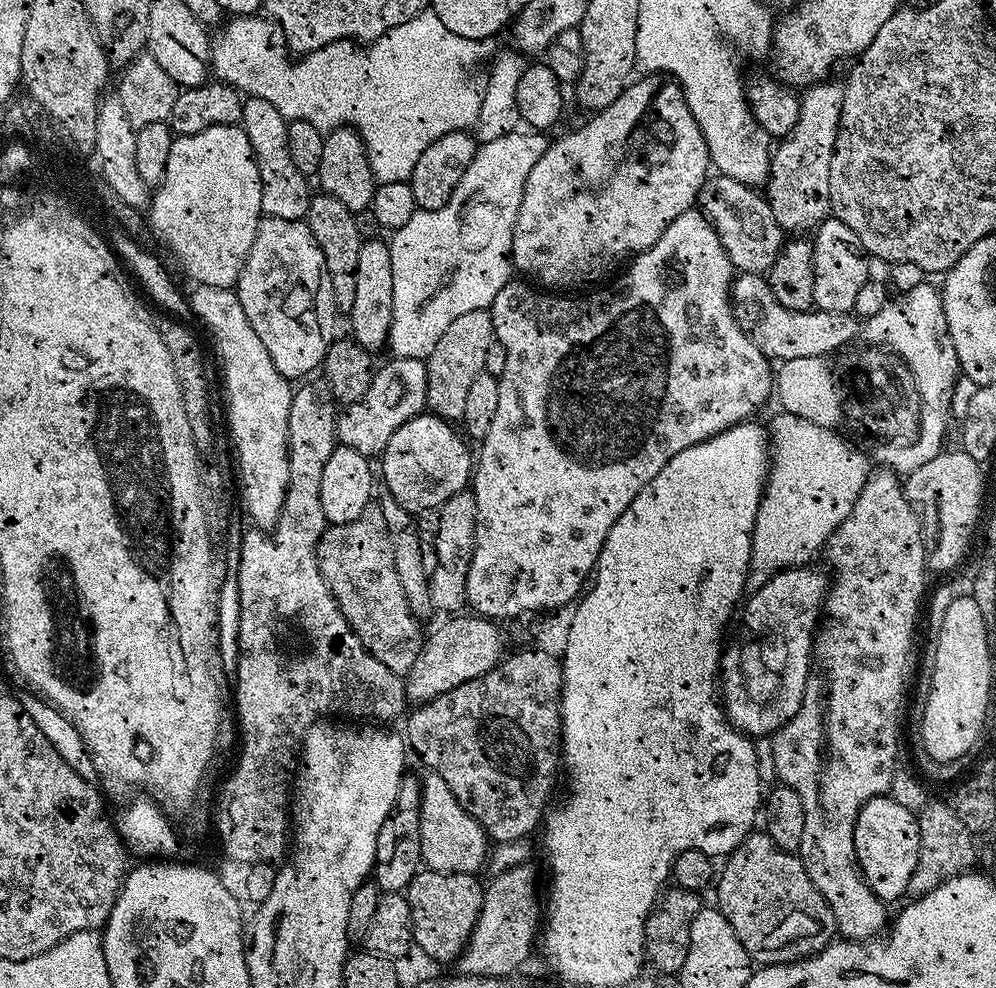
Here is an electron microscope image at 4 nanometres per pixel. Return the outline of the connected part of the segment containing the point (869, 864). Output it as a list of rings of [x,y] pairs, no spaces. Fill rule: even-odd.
[[[891,795],[879,796],[862,806],[854,826],[854,850],[860,873],[879,900],[891,902],[908,892],[910,874],[918,866],[919,845],[918,816],[913,809],[902,806]]]

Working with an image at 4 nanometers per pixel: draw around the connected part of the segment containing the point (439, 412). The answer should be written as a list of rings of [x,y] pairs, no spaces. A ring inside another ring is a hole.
[[[487,308],[482,310],[470,310],[467,314],[461,314],[446,326],[442,338],[430,350],[426,361],[426,405],[427,411],[433,416],[441,416],[449,422],[460,422],[464,419],[466,410],[466,393],[474,383],[474,378],[484,371],[486,362],[486,350],[490,350],[490,342],[495,340],[496,331],[492,321],[491,311]]]

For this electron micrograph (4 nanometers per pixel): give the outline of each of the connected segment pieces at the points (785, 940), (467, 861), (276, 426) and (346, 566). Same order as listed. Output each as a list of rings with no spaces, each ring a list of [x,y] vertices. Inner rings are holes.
[[[753,830],[733,852],[728,853],[723,864],[724,869],[721,872],[719,869],[718,879],[714,884],[715,903],[726,922],[734,926],[734,934],[738,934],[738,942],[742,942],[749,961],[760,966],[792,964],[795,960],[816,955],[833,943],[837,935],[836,919],[826,898],[822,898],[814,882],[810,882],[810,874],[806,874],[806,866],[797,853],[782,850],[768,837],[767,832]]]
[[[425,771],[420,781],[420,829],[422,830],[422,854],[425,869],[433,872],[479,873],[488,856],[490,837],[484,828],[454,798],[450,786],[438,778],[438,774]]]
[[[200,286],[190,296],[192,315],[204,323],[212,335],[220,368],[224,371],[224,394],[226,405],[226,428],[234,456],[240,459],[238,492],[244,495],[244,508],[260,530],[275,528],[284,505],[284,495],[290,482],[288,461],[288,423],[294,391],[289,377],[284,376],[270,362],[270,353],[262,346],[262,338],[254,334],[246,310],[232,288]],[[236,447],[236,452],[235,448]]]
[[[369,503],[368,508],[354,518],[354,522],[331,525],[320,537],[316,557],[322,578],[327,582],[342,614],[348,619],[348,624],[358,634],[362,646],[396,676],[407,674],[424,647],[426,636],[423,631],[420,633],[421,621],[408,610],[406,590],[402,590],[402,582],[398,582],[398,570],[394,570],[394,550],[390,550],[390,534],[386,530],[386,518],[382,518],[379,503]]]

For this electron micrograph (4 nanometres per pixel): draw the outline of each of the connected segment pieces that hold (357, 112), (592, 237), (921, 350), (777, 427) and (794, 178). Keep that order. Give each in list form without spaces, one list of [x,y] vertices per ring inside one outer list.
[[[431,10],[394,26],[367,46],[351,40],[335,40],[301,55],[297,64],[288,61],[286,41],[279,27],[271,19],[260,18],[256,14],[232,16],[217,36],[215,33],[210,61],[215,79],[231,84],[248,96],[266,98],[266,102],[273,104],[287,121],[305,120],[325,134],[336,128],[355,128],[366,146],[372,176],[379,183],[411,181],[414,165],[422,158],[422,150],[451,132],[468,132],[475,125],[478,110],[482,110],[482,94],[486,94],[488,85],[486,65],[497,51],[497,41],[462,38],[462,34],[446,30],[442,18]]]
[[[644,74],[641,77],[641,80],[633,79],[624,92],[618,94],[618,98],[615,98],[614,102],[597,111],[591,117],[593,120],[586,121],[581,128],[576,128],[573,132],[558,137],[557,140],[553,139],[542,154],[542,158],[538,158],[534,170],[530,170],[530,178],[526,178],[526,190],[522,190],[522,206],[518,206],[518,218],[512,239],[512,262],[515,271],[517,273],[525,272],[525,274],[520,274],[527,277],[529,281],[548,290],[580,290],[583,289],[580,288],[583,284],[599,285],[601,282],[607,281],[617,271],[615,268],[620,263],[623,265],[645,252],[650,246],[654,246],[654,242],[658,242],[658,238],[662,238],[666,226],[670,226],[670,222],[674,222],[674,218],[678,218],[678,214],[693,211],[700,195],[700,187],[710,176],[706,138],[702,138],[702,130],[698,130],[698,122],[694,122],[694,114],[690,114],[690,106],[686,106],[686,98],[682,94],[680,85],[671,76]]]
[[[931,282],[914,286],[914,290],[889,299],[878,314],[867,317],[862,324],[862,336],[872,344],[883,345],[903,360],[912,371],[916,382],[916,393],[920,399],[920,432],[911,442],[888,442],[877,450],[879,463],[892,469],[901,477],[907,478],[918,466],[930,462],[942,450],[944,431],[950,423],[951,395],[955,382],[962,375],[958,354],[946,326],[944,303],[940,297],[941,289]]]
[[[785,411],[779,415],[772,420],[772,432],[770,428],[770,467],[752,530],[750,568],[760,578],[774,576],[786,568],[811,561],[808,559],[823,549],[832,531],[848,517],[870,475],[867,458],[846,437],[839,436],[836,428],[818,426],[818,422],[806,422],[806,418],[798,418]]]
[[[827,80],[813,84],[800,96],[798,122],[790,135],[775,145],[772,153],[766,185],[768,211],[775,227],[785,233],[792,232],[788,234],[803,233],[800,232],[803,228],[815,229],[817,224],[830,216],[830,160],[836,145],[841,104],[844,101],[843,85],[832,83]]]

